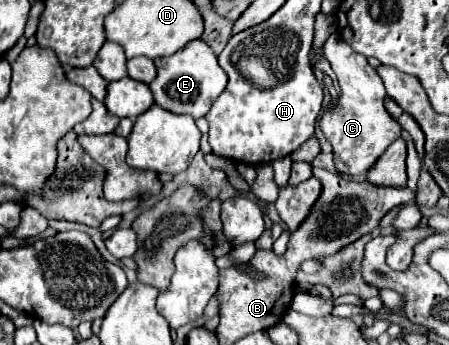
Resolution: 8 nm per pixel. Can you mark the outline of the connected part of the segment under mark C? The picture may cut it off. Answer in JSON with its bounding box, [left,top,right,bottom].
[320,34,400,176]

